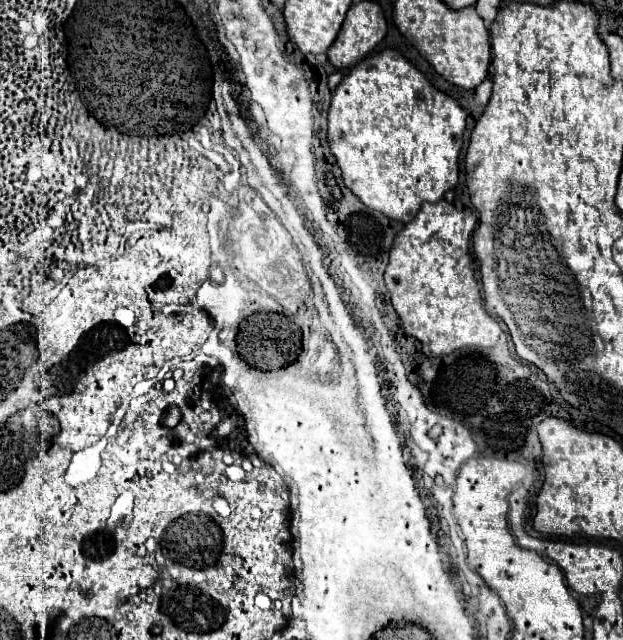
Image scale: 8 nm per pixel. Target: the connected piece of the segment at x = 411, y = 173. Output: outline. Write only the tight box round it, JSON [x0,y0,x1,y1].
[329,50,465,222]

